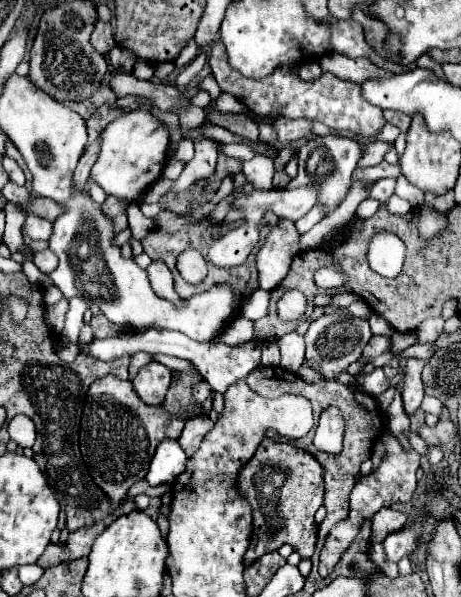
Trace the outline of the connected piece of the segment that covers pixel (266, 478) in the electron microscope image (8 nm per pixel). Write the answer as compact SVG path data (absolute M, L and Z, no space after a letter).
M265 437L255 455L239 469L235 489L253 507L253 533L243 559L245 565L279 549L283 543L289 543L301 557L311 557L315 553L315 511L323 505L323 467L309 451L293 447L291 443L275 443Z

